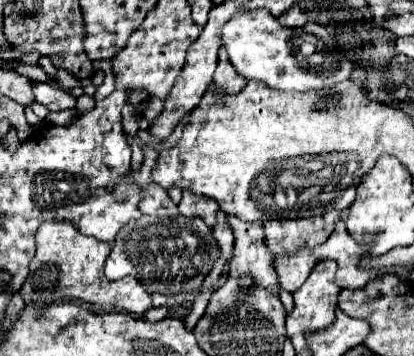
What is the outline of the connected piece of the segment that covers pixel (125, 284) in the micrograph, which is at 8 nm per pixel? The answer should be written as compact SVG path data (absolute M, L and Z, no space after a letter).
M69 220L45 222L37 230L37 252L29 264L29 276L21 286L25 302L49 304L57 298L79 298L83 302L101 304L109 308L121 308L127 312L143 314L151 308L151 294L145 292L135 276L125 276L117 282L109 282L103 274L103 264L111 252L111 244L85 236Z

